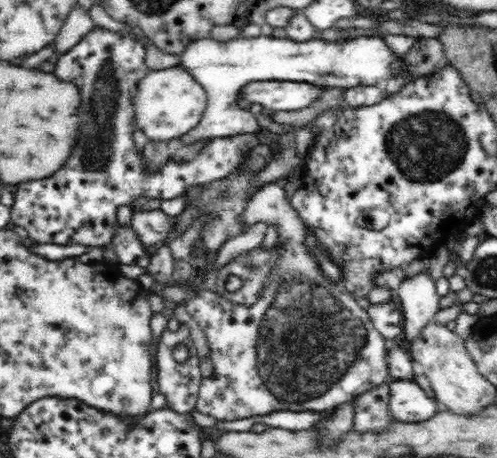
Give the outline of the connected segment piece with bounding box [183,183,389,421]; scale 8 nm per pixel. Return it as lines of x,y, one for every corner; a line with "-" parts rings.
268,184
258,191
249,206
240,214
248,226
266,222
278,226
279,242
285,247
273,268
265,289
256,304
246,307
227,301
215,291
199,289
188,295
183,304
206,335
210,347
209,358
214,365
214,376
204,378
198,394
197,412
212,416
218,421
249,419
280,410
333,412
338,406
352,402
360,394
379,388
389,375
386,339
375,329
367,310
362,310
340,286
321,272
317,260
304,245
304,227
300,217
288,201
282,187

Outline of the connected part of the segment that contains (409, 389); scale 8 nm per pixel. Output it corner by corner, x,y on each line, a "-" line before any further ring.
392,381
389,384
389,413
393,421
416,423
434,417
441,408
431,400
415,382

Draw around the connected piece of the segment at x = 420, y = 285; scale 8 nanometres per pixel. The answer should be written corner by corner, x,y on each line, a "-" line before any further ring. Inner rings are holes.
428,270
406,277
396,290
403,314
403,336
406,342
415,340
426,324
439,311
441,296

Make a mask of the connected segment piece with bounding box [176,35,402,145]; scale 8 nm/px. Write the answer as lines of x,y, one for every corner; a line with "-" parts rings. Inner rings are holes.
239,35
228,41
218,41
204,37
188,43
178,62
184,66
205,88
207,106
202,120
179,140
182,144
192,144
200,138
233,137
246,133
257,133
260,129
256,118
247,110
241,110
236,101
236,92
242,86
254,81
281,80
307,82
311,85
323,85
325,88
340,86
354,88
361,86
382,85
387,79
400,74
402,60
394,58
393,50
380,38
354,38
344,44
308,40
297,42
288,38
245,38

